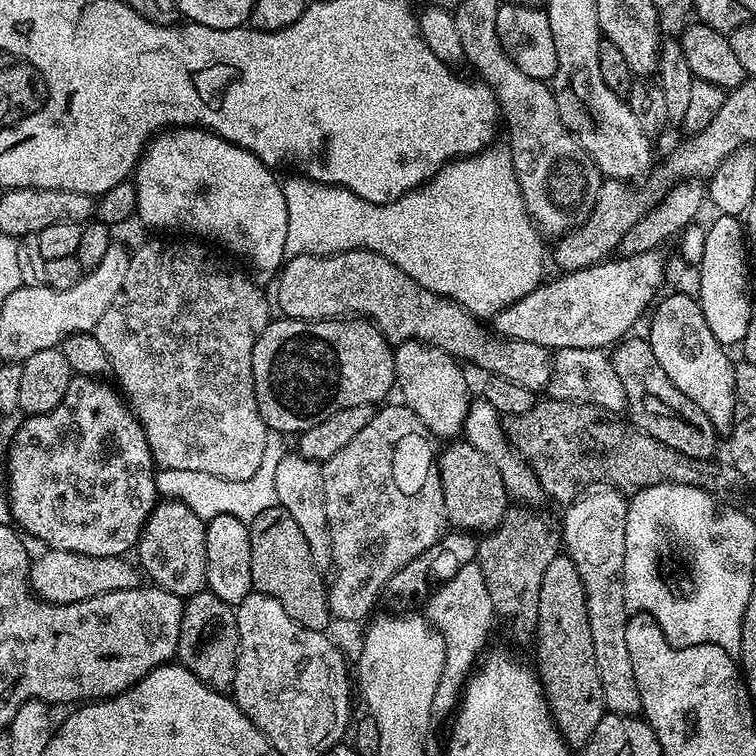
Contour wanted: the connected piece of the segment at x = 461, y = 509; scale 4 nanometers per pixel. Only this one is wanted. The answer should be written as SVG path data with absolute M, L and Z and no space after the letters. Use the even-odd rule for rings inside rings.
M456 438L445 443L438 456L440 481L444 509L449 525L453 529L473 534L487 534L496 529L508 513L510 495L503 484L502 475L481 450L468 444L464 438Z

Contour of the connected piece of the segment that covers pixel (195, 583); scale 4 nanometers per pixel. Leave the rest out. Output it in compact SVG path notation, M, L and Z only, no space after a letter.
M178 500L159 501L143 526L136 547L139 567L153 585L170 594L187 598L207 589L207 550L205 521Z

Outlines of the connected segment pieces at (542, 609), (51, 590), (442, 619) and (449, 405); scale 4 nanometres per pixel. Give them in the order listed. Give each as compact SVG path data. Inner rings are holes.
M557 554L549 560L546 571L542 574L542 590L538 590L538 622L534 633L536 640L536 660L534 667L540 684L544 687L544 697L548 709L552 711L552 721L568 747L573 750L583 749L588 739L594 734L594 726L602 722L606 715L602 698L602 678L598 678L598 662L594 662L594 641L590 638L590 620L586 618L586 592L578 566L567 554Z
M57 548L45 553L45 556L40 556L37 560L35 557L31 561L30 583L32 591L49 604L72 604L86 596L96 597L100 593L110 593L118 589L137 588L142 582L142 574L137 565L130 564L125 557L83 556Z
M479 563L461 564L458 574L454 574L454 578L443 581L432 595L427 597L426 604L428 604L426 619L442 634L446 652L442 678L434 694L432 714L436 718L444 715L447 717L455 709L460 693L468 683L468 677L472 675L478 661L485 655L489 647L488 635L492 632L492 624L494 625L490 594L486 594L486 580L482 578Z
M421 340L395 345L394 370L399 399L432 431L433 437L456 438L464 431L470 395L468 380L459 367L463 368L455 356Z

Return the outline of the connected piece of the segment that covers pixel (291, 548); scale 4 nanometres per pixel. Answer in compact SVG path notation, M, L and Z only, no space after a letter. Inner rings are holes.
M267 508L258 518L247 525L250 546L250 578L257 592L274 598L298 622L307 628L327 629L330 613L328 611L328 589L322 577L321 568L314 562L310 542L302 534L302 526L290 518L285 508Z

